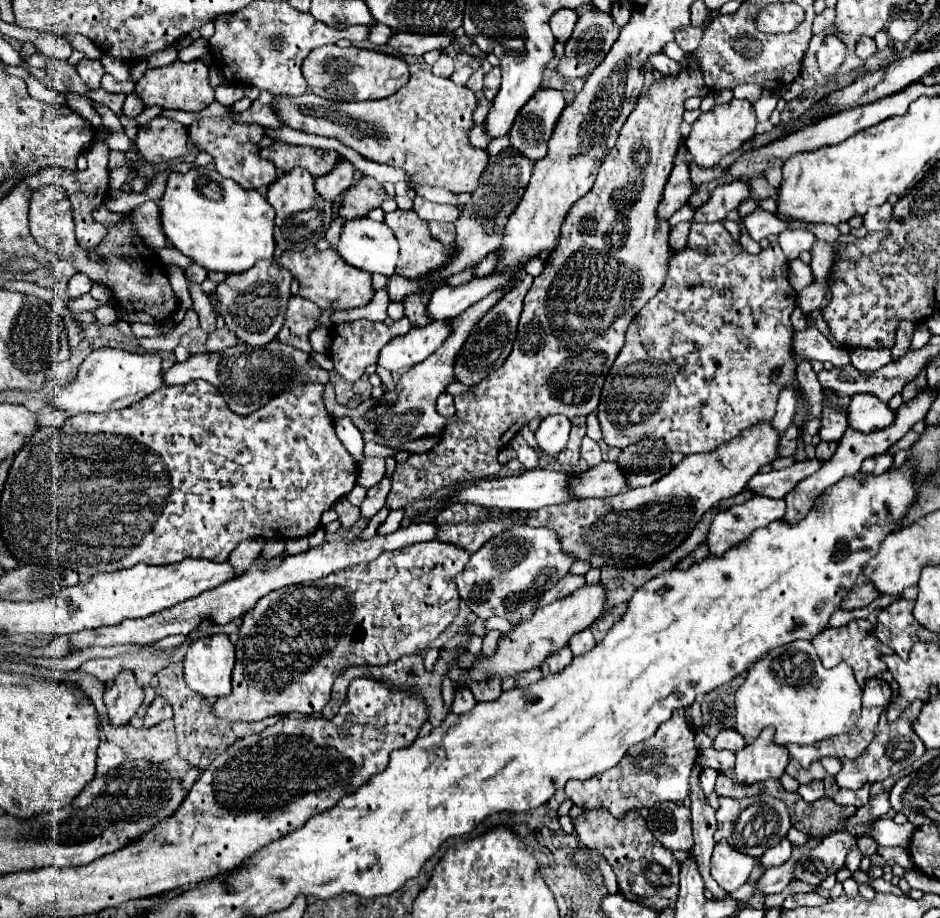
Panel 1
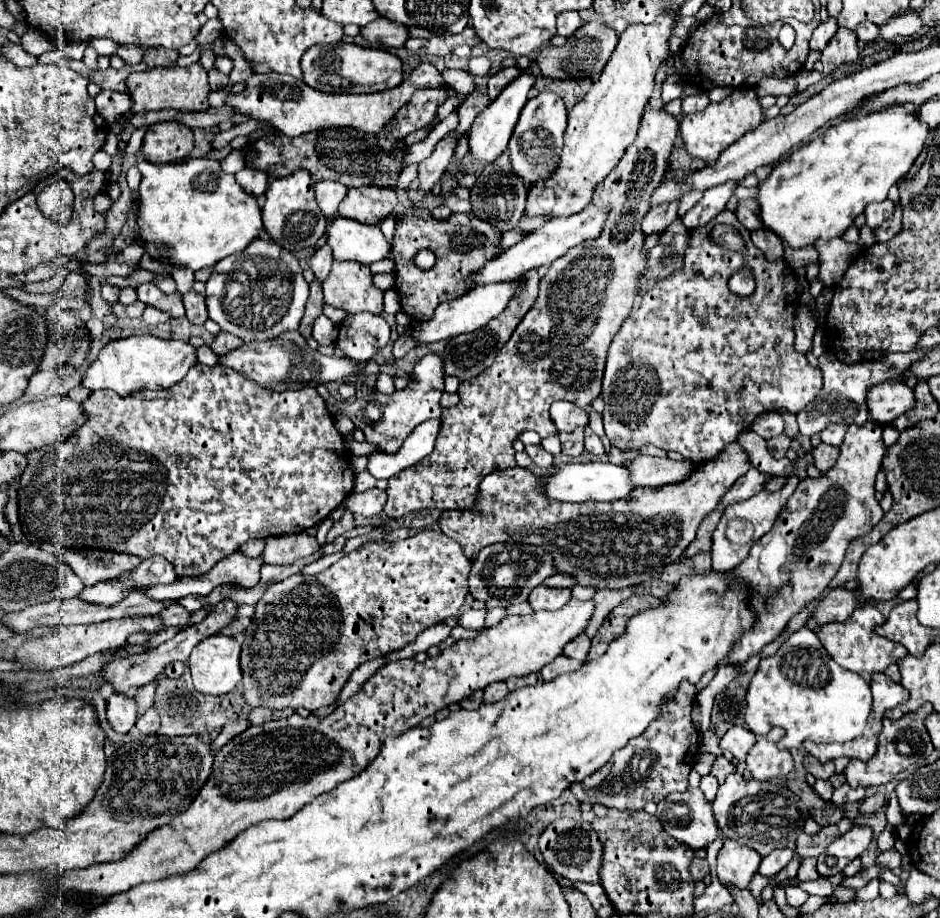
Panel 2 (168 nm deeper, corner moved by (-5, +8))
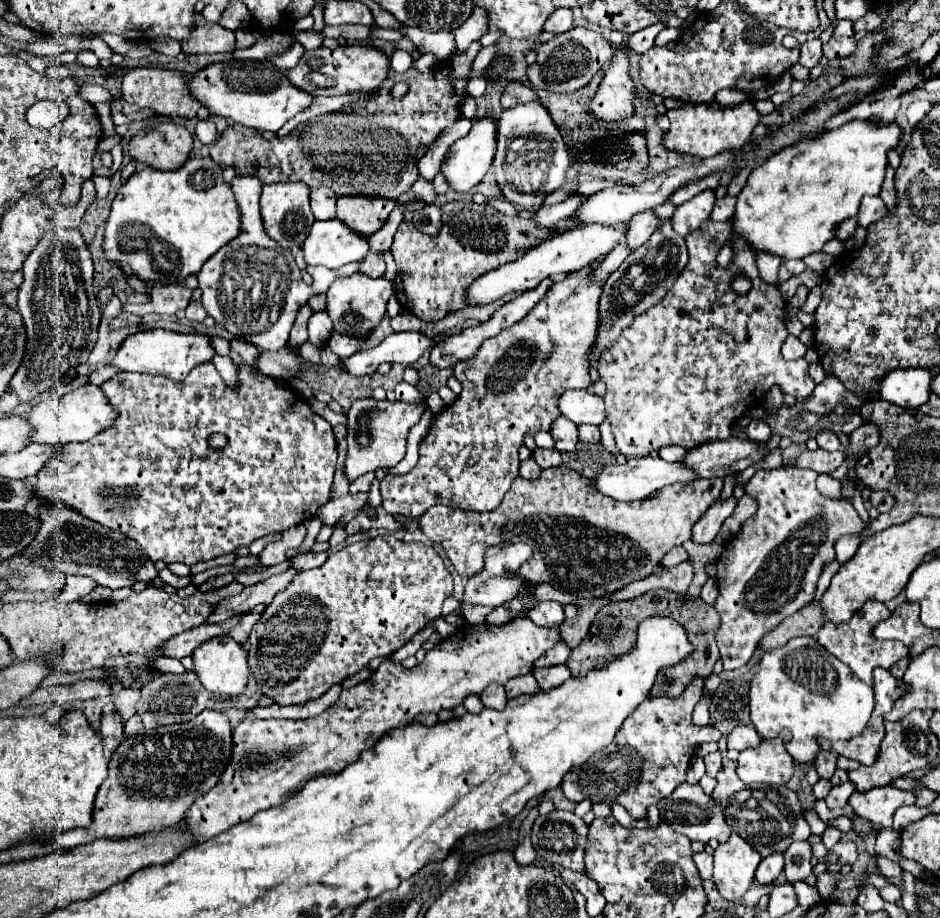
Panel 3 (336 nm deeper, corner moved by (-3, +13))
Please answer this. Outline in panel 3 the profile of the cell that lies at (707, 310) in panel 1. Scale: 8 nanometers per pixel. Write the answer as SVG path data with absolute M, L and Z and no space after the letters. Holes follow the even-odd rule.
M707 221L701 229L689 233L685 237L689 261L673 289L659 305L641 313L623 331L623 337L603 353L603 361L599 361L599 375L607 383L607 417L599 429L601 445L609 453L643 457L665 445L693 449L703 441L721 441L731 435L731 421L747 413L751 405L761 405L773 385L779 385L783 393L789 393L799 401L813 393L815 383L809 377L807 361L785 361L781 355L781 345L787 337L785 301L775 285L769 285L759 277L755 255L747 253L747 249L739 249L739 257L735 257L735 265L731 265L731 269L719 269L719 265L715 265L715 253L719 253L731 237L731 221ZM739 275L747 275L751 279L751 289L745 295L737 295L731 289L733 279Z

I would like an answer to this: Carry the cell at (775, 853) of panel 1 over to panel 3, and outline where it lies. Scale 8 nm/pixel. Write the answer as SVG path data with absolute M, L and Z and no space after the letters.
M775 853L771 857L765 857L759 867L757 867L757 873L755 873L755 881L759 885L771 885L779 873L783 871L783 853Z

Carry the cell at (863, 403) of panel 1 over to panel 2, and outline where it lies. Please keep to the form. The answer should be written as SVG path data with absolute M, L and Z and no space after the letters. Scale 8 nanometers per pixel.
M881 382L867 390L867 408L875 422L889 424L897 416L913 408L915 398L905 382Z

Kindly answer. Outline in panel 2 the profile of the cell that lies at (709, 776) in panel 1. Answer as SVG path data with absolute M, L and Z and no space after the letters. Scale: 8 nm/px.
M707 774L707 776L701 778L701 790L703 790L703 794L707 796L709 802L713 802L713 798L717 794L717 786L719 784L717 784L717 778L713 774Z

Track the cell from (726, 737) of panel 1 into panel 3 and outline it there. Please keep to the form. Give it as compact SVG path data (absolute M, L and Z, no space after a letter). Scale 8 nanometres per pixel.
M739 725L731 731L729 739L727 739L727 747L729 749L735 749L735 751L743 751L743 749L749 749L749 747L755 747L761 743L761 737L759 733L755 731L753 725Z

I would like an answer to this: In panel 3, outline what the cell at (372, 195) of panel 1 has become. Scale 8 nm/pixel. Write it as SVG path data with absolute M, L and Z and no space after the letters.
M339 197L337 219L357 235L369 237L383 227L395 205L395 201L387 201L383 197Z

